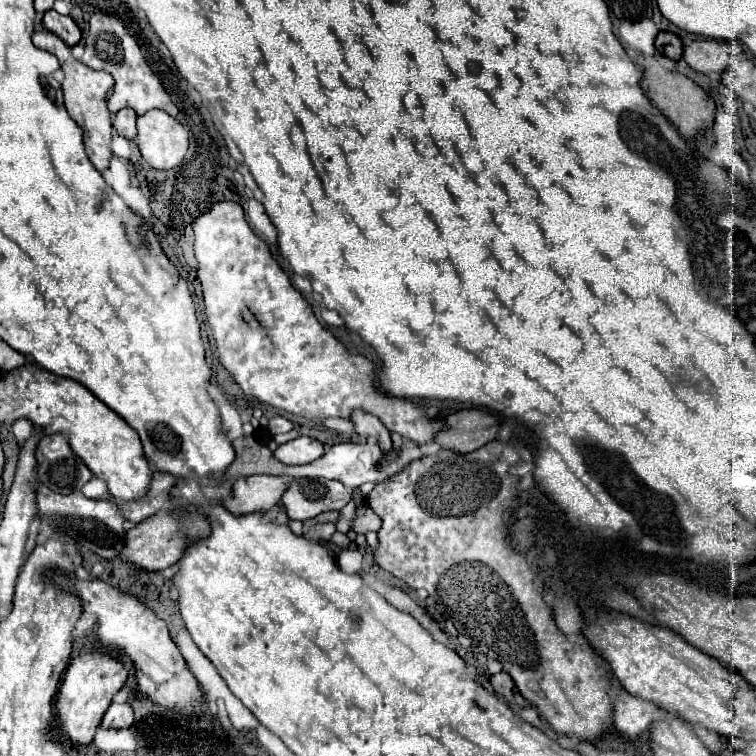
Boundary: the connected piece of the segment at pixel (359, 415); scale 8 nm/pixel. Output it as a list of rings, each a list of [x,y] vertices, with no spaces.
[[[354,410],[352,416],[350,416],[350,420],[354,424],[354,432],[356,434],[374,436],[378,440],[378,444],[380,444],[382,450],[390,450],[392,448],[392,440],[390,440],[388,428],[374,414],[368,414],[364,410]]]

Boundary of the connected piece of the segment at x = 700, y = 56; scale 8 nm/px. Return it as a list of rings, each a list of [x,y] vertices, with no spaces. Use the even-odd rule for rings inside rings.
[[[694,40],[684,46],[684,60],[698,72],[726,72],[734,56],[734,44],[720,40]]]

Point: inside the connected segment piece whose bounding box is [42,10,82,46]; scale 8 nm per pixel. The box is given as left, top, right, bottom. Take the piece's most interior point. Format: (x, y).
(63, 26)

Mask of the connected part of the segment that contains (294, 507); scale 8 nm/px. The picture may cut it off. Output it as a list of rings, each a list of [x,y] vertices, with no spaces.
[[[296,478],[282,496],[292,520],[308,520],[326,510],[342,510],[352,498],[352,490],[336,480]]]

